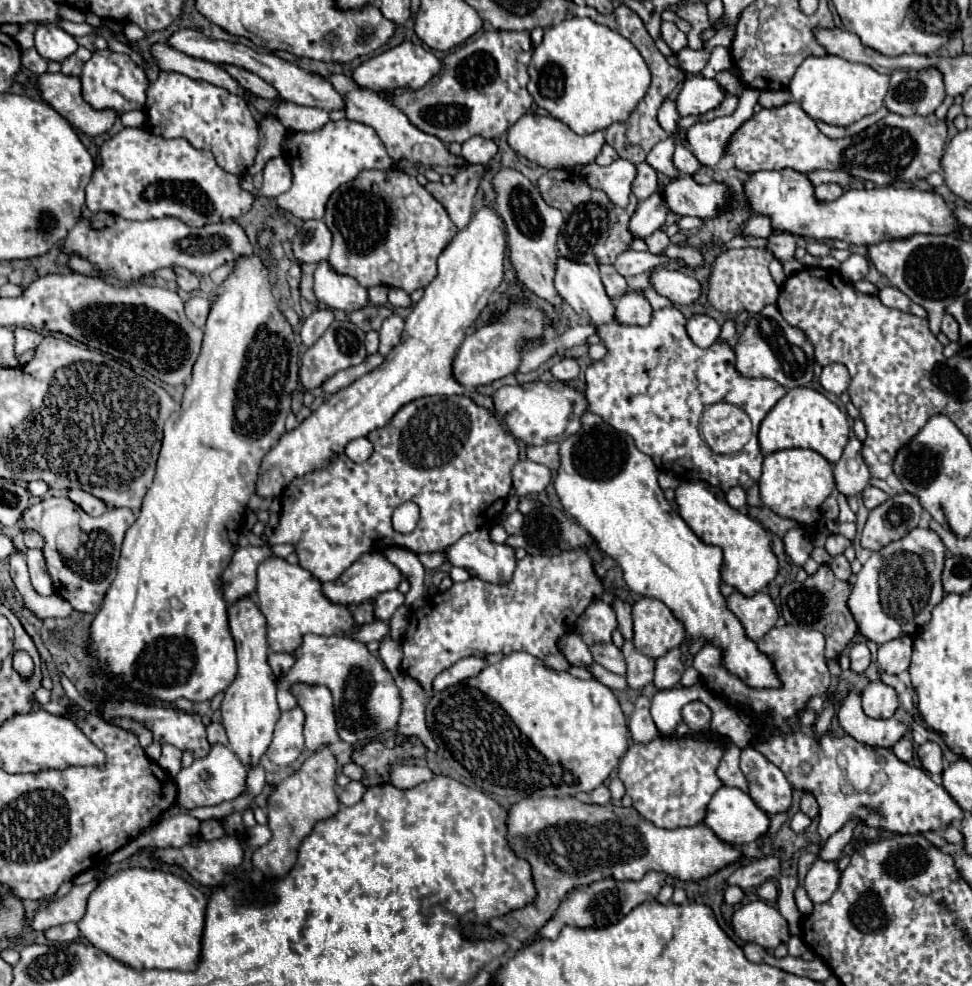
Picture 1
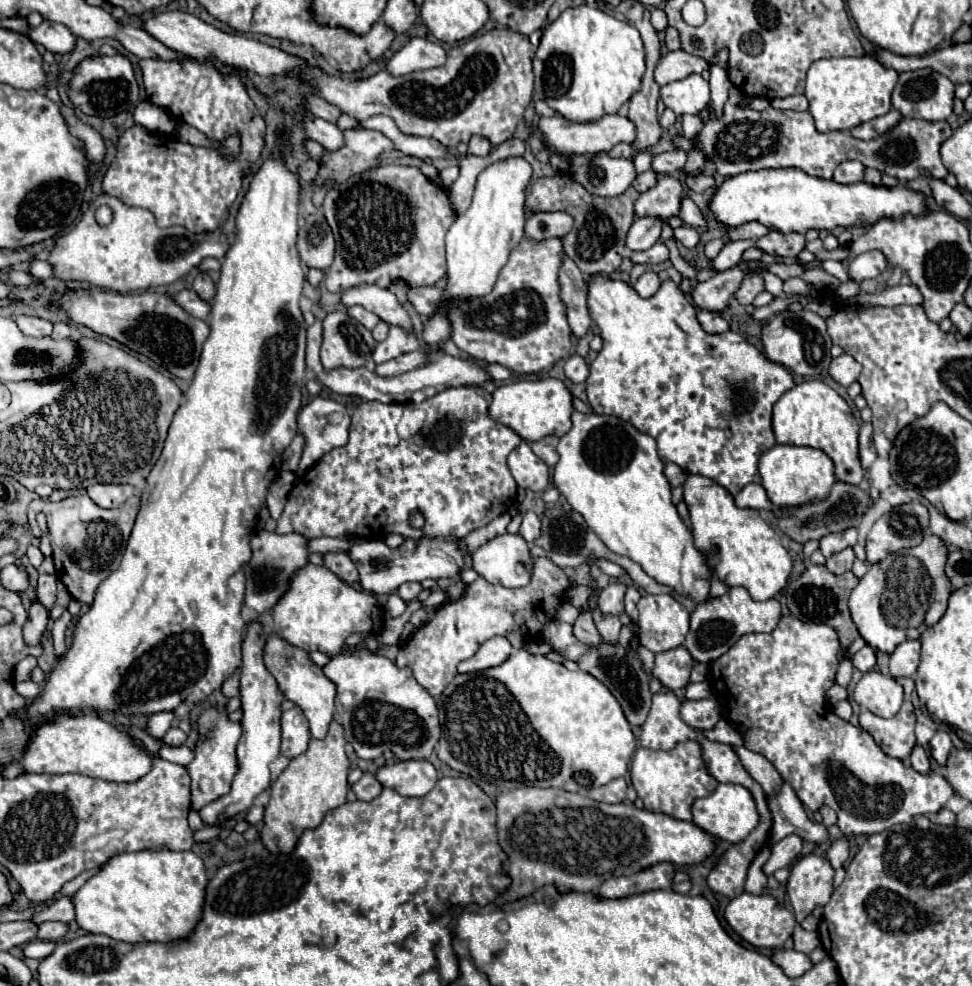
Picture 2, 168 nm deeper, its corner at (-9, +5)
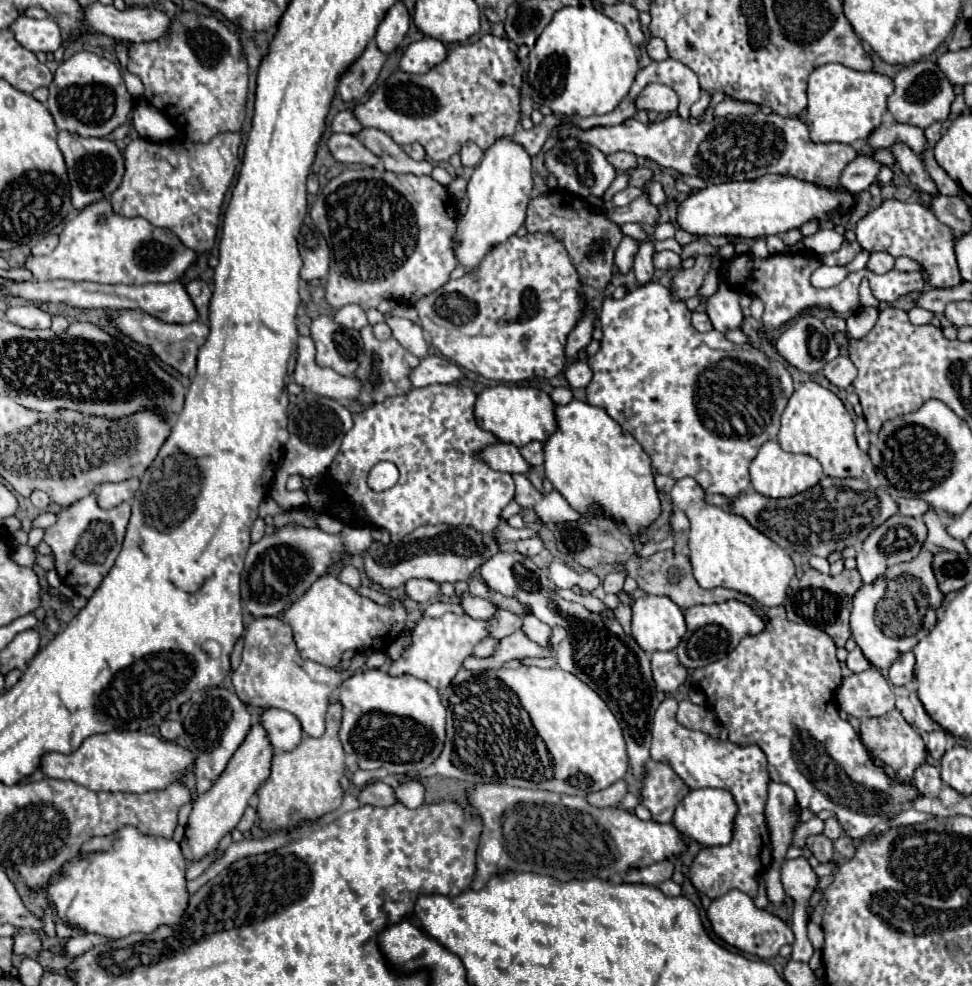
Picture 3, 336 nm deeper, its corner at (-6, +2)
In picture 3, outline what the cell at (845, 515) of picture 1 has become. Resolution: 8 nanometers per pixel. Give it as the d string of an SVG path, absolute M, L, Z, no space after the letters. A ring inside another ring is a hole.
M814 380L804 382L790 396L780 422L782 426L778 432L778 444L784 452L800 452L814 456L822 464L826 476L862 478L866 458L856 444L854 420L834 392L822 388Z

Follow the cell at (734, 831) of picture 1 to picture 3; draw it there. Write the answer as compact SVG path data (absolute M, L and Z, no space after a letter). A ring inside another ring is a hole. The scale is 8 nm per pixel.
M700 788L700 790L690 790L688 796L680 802L680 806L676 806L672 824L684 836L696 840L698 844L724 846L724 844L728 844L732 840L736 814L738 814L738 804L736 804L734 796L728 790L722 790L722 788Z

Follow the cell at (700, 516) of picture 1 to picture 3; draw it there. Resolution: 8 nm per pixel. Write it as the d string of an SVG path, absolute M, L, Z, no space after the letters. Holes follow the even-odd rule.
M680 478L670 492L672 504L690 520L690 562L694 576L704 588L730 588L752 596L758 606L778 606L786 598L788 582L794 576L794 562L768 536L756 530L744 516L726 512L706 502L706 492L694 478Z

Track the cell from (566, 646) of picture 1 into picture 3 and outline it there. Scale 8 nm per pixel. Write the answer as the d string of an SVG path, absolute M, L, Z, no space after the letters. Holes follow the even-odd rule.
M526 614L524 616L524 624L522 624L524 634L536 642L538 646L552 646L550 644L550 636L552 636L552 628L548 624L544 624L542 620L538 620L534 614Z

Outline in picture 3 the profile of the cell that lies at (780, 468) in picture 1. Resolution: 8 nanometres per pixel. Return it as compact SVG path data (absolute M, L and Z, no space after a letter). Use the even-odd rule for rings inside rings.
M770 440L760 448L758 456L752 460L750 478L752 478L754 490L760 492L762 496L790 498L790 496L796 496L796 494L816 486L824 478L824 472L816 458L812 458L808 454L788 454L788 452L780 450L776 440Z

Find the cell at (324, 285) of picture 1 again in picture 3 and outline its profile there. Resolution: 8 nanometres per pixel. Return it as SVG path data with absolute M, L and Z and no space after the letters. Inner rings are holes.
M386 312L384 318L386 318L386 324L388 324L390 330L392 330L392 336L394 336L408 352L412 352L412 354L416 354L416 356L420 356L420 358L428 356L428 344L426 344L426 340L424 340L422 328L420 328L418 324L410 322L410 320L406 320L406 318L394 316L392 312Z

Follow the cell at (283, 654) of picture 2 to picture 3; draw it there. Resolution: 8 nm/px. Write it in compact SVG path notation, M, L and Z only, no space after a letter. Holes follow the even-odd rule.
M258 618L246 630L242 662L240 668L232 674L232 684L236 688L236 696L242 702L248 702L252 706L274 706L280 710L288 710L300 720L302 730L308 736L320 738L324 734L324 714L336 690L336 682L342 682L357 669L363 668L371 652L372 650L367 649L356 653L347 671L336 672L332 668L320 666L318 662L304 660L296 650L292 630L288 630L282 620Z

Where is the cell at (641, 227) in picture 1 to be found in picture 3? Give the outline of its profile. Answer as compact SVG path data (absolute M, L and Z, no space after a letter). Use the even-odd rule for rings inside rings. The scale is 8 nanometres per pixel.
M624 236L624 238L622 238L620 246L616 248L616 256L614 256L616 268L618 268L620 272L626 274L626 272L632 268L634 256L636 256L636 252L638 252L638 246L640 246L640 242L638 242L636 238L632 238L632 236Z

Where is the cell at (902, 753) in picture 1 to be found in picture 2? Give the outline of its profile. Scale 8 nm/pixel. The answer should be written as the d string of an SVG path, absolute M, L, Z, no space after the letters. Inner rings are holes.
M915 745L913 753L911 753L911 757L909 757L909 765L911 765L915 771L919 771L919 773L931 773L931 771L933 771L933 769L931 769L931 761L929 761L929 757L925 755L925 751L923 751L921 745Z

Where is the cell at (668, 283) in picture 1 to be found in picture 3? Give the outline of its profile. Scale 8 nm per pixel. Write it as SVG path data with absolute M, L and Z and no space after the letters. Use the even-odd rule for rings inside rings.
M720 284L718 290L706 300L706 314L712 326L720 332L740 328L742 324L742 310L738 292L734 292L728 284Z

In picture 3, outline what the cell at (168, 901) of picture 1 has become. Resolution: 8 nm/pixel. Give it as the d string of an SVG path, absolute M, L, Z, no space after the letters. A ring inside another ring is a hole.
M124 826L108 838L92 838L82 850L94 854L68 862L64 876L56 882L52 878L46 888L62 922L106 938L124 938L136 932L152 934L158 926L178 924L190 900L186 890L188 860L178 842L144 836L134 826Z

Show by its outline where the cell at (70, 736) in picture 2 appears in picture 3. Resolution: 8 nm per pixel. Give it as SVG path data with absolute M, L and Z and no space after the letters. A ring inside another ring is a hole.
M110 730L104 734L88 736L78 750L70 754L60 752L46 752L40 758L40 770L48 778L72 780L88 790L106 790L106 792L148 792L148 790L162 790L172 780L182 778L186 766L194 764L192 754L186 748L162 740L161 737L145 730L120 732Z

